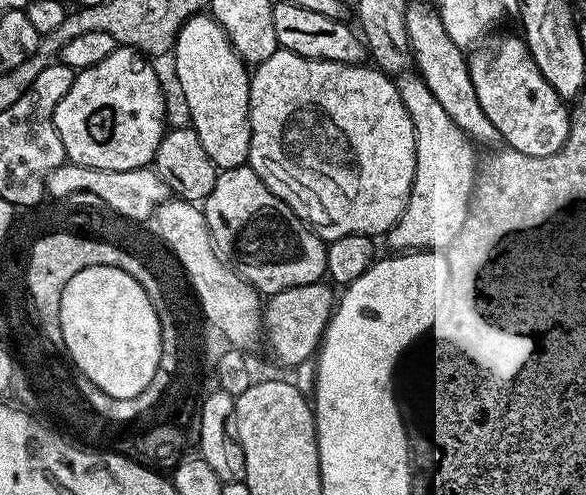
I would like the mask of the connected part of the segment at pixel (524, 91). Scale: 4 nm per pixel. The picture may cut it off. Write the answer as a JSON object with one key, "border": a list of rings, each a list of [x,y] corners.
{"border":[[[501,32],[485,37],[468,56],[472,86],[476,86],[476,98],[480,98],[480,107],[484,109],[484,114],[488,114],[488,122],[496,126],[499,137],[520,154],[536,158],[556,154],[564,146],[570,129],[567,101],[562,100],[560,94],[552,90],[552,86],[548,86],[548,78],[540,74],[540,66],[536,66],[525,39],[518,34],[513,36],[510,32]]]}

